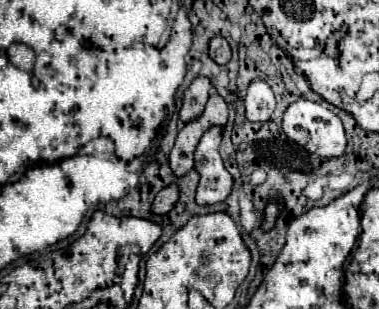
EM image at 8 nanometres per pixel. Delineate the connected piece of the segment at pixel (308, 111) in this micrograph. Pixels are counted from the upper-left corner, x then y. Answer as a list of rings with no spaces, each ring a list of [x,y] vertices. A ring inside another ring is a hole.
[[[297,100],[293,102],[283,116],[283,132],[287,134],[289,140],[295,140],[299,146],[303,146],[307,152],[323,156],[323,158],[331,158],[331,156],[341,156],[345,152],[345,130],[341,120],[329,110],[323,108],[317,102],[309,102],[309,100]]]

